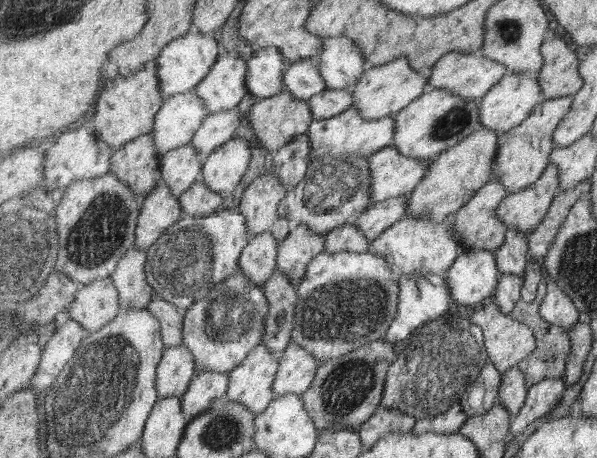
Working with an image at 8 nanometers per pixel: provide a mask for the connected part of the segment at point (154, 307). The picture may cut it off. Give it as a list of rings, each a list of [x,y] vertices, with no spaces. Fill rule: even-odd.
[[[158,293],[153,297],[147,309],[156,319],[160,320],[166,349],[183,344],[184,310],[179,309],[173,303],[168,303]]]

